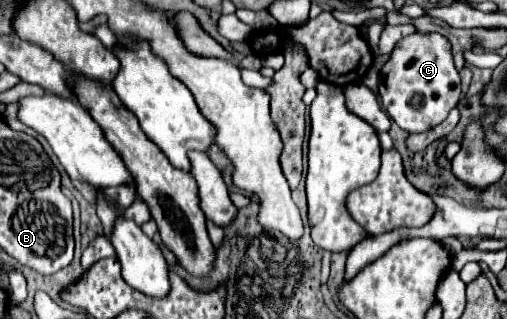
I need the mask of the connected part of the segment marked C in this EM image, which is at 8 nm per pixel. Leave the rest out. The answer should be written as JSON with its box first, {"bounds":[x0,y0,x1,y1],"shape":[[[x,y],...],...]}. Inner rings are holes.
{"bounds":[378,34,460,134],"shape":[[[410,34],[402,38],[380,72],[378,94],[388,116],[408,134],[420,134],[444,122],[460,100],[460,76],[444,38],[438,34]]]}

